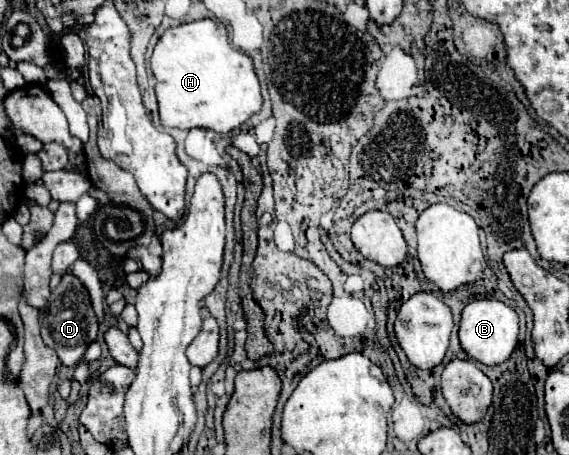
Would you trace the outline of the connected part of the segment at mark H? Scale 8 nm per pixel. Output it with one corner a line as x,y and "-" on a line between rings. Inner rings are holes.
200,19
168,29
154,47
150,59
156,77
156,97
164,127
204,127
228,133
262,109
260,83
252,59
228,43
222,23

